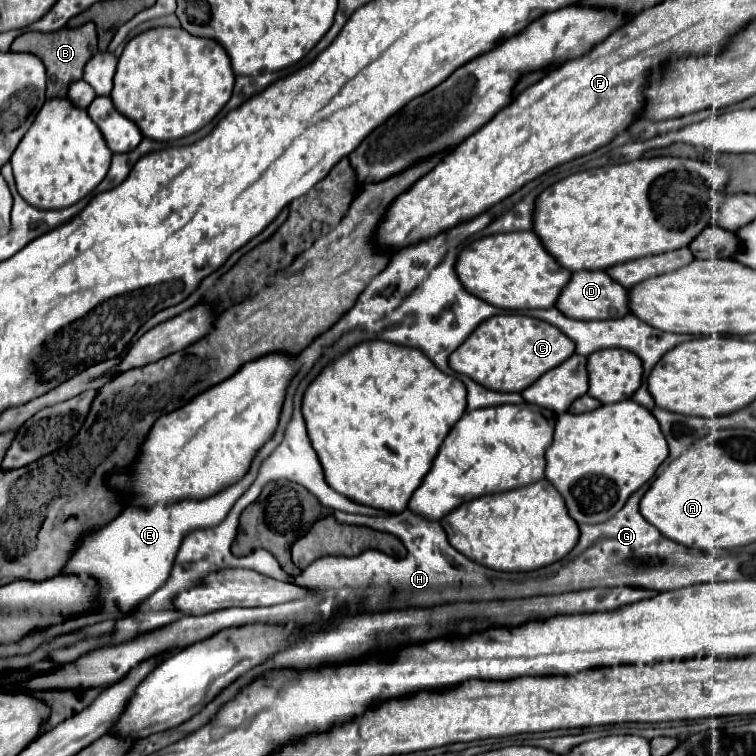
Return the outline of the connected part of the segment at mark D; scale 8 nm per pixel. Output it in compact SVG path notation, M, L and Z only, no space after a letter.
M578 271L572 273L570 283L562 289L556 307L564 311L564 315L572 319L616 319L630 313L628 305L628 289L616 283L604 271Z

